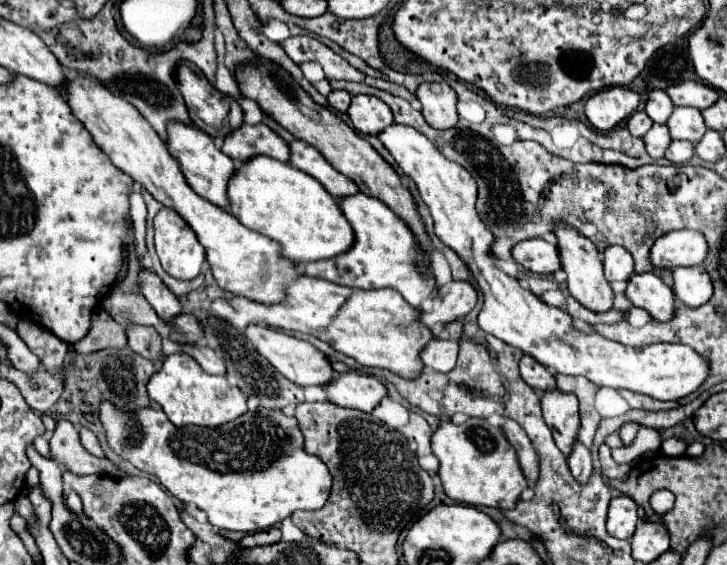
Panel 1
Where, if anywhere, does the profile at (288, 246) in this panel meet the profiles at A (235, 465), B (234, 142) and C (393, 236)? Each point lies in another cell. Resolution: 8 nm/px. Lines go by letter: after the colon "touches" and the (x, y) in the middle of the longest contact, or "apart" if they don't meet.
A: apart
B: touches (266, 155)
C: touches (351, 243)

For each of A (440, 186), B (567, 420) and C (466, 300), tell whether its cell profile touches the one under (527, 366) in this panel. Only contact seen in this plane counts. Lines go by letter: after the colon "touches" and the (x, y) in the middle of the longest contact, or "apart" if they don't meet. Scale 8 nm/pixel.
A: touches (536, 360)
B: touches (548, 390)
C: apart

